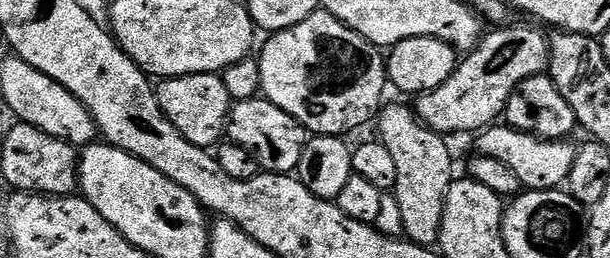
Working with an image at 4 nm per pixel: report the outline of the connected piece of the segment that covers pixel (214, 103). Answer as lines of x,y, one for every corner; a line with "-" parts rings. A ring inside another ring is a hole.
218,74
164,79
158,84
157,94
164,117
173,125
173,129
177,129
177,133
181,133
181,137
185,137
185,141
211,149
224,138
233,100

